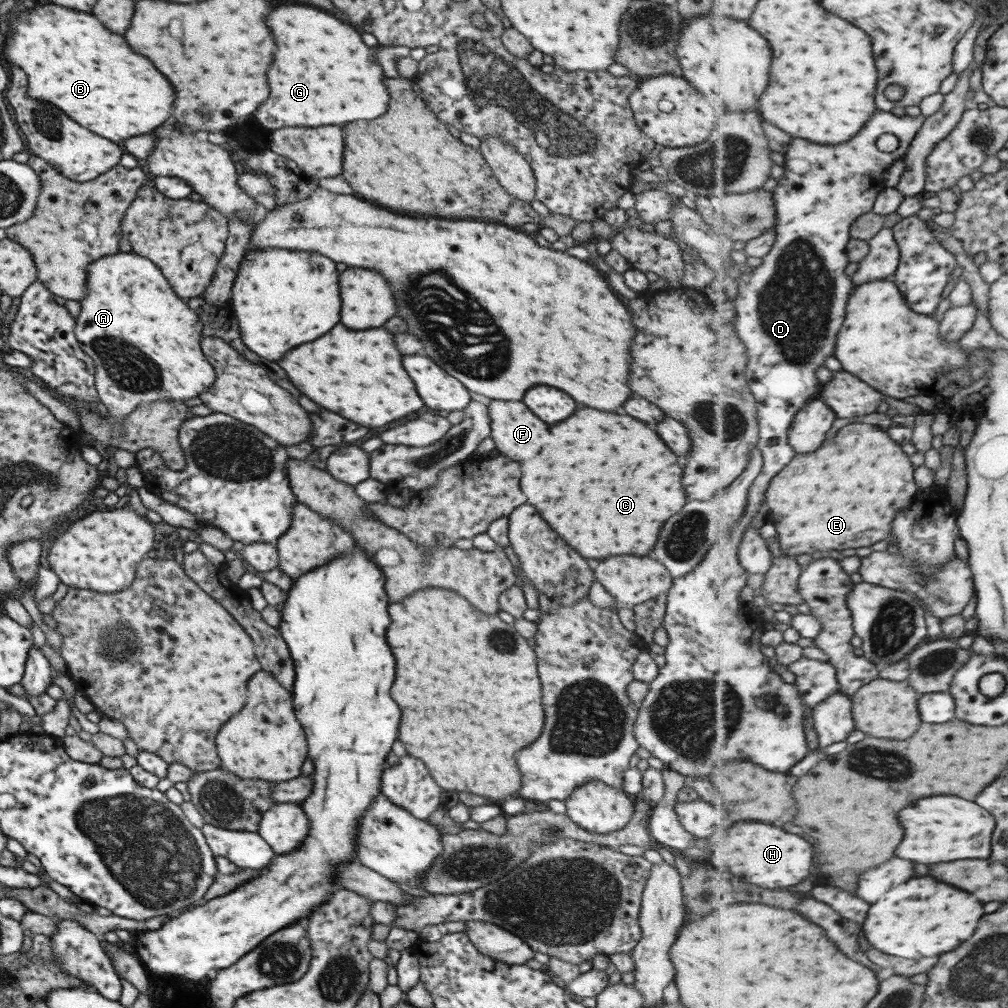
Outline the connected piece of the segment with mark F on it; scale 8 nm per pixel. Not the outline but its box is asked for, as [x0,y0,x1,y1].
[488,400,548,462]

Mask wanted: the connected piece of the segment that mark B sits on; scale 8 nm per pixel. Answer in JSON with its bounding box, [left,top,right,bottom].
[4,3,174,142]

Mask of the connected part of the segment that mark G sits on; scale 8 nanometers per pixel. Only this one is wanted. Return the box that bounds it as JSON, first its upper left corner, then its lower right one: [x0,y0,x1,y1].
[254,6,390,130]

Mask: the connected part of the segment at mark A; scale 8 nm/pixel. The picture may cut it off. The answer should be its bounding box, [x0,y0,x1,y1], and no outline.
[75,252,216,424]

